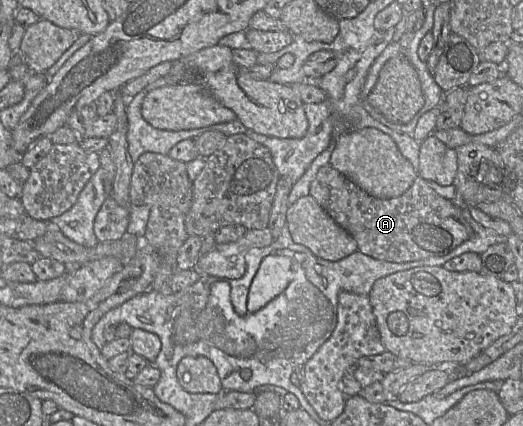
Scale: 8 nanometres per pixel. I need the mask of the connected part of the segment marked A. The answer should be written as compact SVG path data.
M327 164L311 182L309 195L355 239L360 252L378 260L401 263L442 256L472 234L462 215L464 206L440 196L419 175L402 195L380 199L367 194Z

